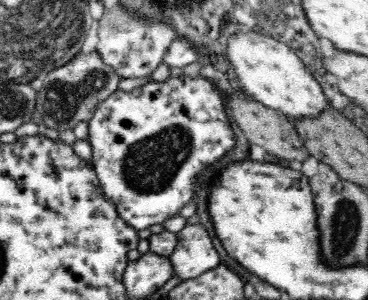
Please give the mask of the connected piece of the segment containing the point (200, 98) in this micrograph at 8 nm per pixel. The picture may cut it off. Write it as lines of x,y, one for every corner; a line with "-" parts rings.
182,74
164,82
146,83
132,92
118,89
108,96
88,121
87,141
92,147
91,168
104,199
112,203
128,226
138,231
154,223
163,223
167,217
178,213
194,194
194,174
223,156
228,146
234,144
234,133
218,90
200,76
192,79

